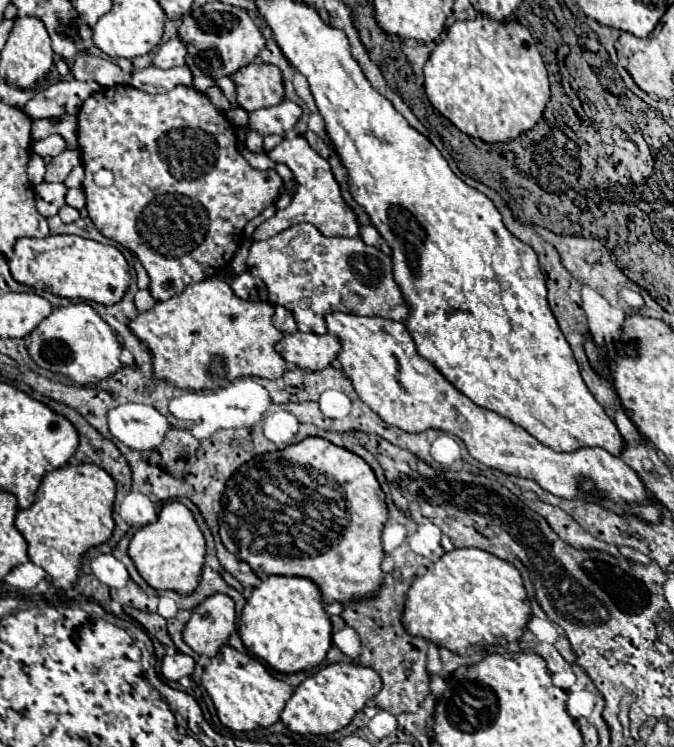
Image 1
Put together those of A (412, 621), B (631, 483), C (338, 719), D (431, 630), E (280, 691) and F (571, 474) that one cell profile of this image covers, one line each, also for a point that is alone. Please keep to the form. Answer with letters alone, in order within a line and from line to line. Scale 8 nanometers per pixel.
A D
B F
C
E

